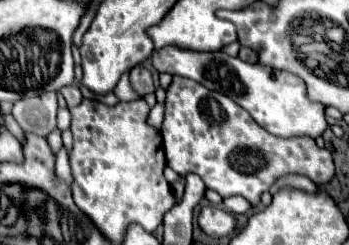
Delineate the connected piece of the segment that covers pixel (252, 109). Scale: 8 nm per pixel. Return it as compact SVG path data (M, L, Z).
M165 47L161 51L153 51L153 67L159 73L171 73L189 77L193 81L203 83L213 91L221 91L231 97L237 105L247 109L255 121L277 137L319 137L323 135L327 123L323 115L323 105L307 99L305 83L287 71L277 71L271 67L263 67L259 63L251 65L237 57L229 57L221 51L215 53L195 53L177 47Z

